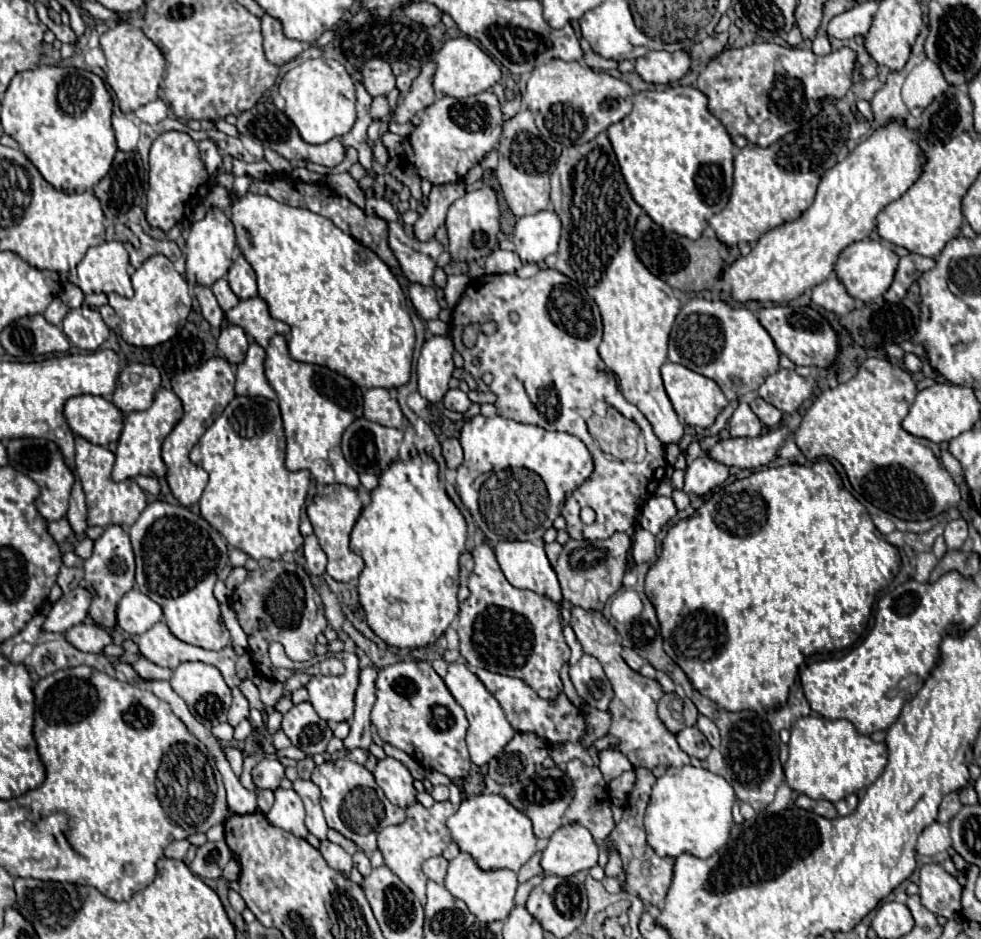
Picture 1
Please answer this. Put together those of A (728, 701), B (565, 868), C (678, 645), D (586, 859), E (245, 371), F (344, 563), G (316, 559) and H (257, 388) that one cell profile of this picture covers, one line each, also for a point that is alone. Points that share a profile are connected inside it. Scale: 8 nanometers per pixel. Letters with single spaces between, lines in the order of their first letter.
A C
B D
E H
F
G

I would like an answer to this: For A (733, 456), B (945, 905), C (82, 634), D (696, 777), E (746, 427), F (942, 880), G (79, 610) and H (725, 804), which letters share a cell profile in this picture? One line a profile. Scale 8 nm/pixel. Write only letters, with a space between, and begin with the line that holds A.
A
B F
C
D H
E
G

